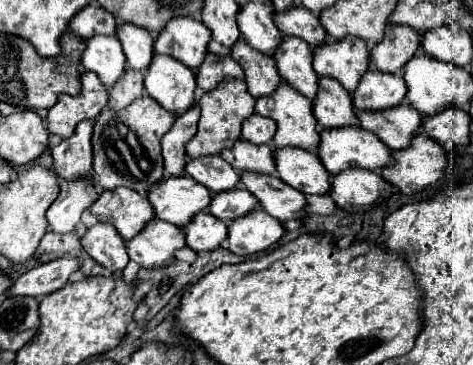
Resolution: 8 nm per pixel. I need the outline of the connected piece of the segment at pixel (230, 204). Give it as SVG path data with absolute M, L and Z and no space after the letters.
M234 189L230 193L214 195L210 203L210 213L222 219L226 225L232 225L238 217L248 215L258 205L258 199L248 189Z

